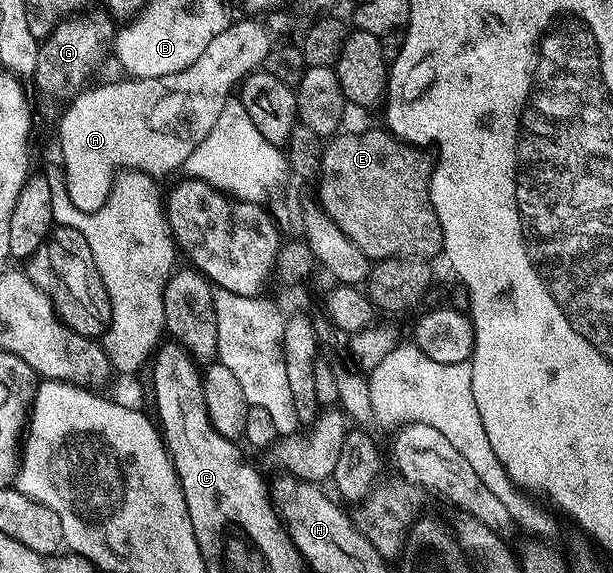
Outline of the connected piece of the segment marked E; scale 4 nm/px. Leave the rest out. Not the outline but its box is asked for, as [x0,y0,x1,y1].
[320,128,444,260]

